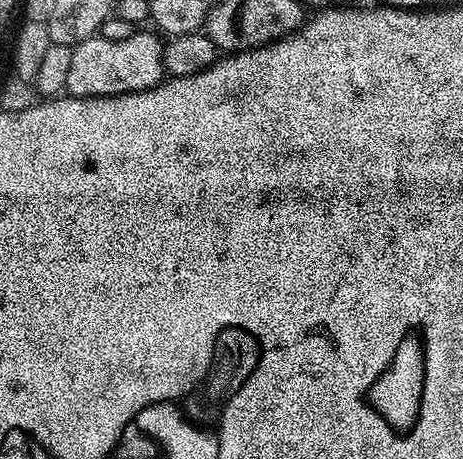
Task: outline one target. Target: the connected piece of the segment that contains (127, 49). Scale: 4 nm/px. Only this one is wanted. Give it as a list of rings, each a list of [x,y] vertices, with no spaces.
[[[138,30],[130,34],[130,38],[122,38],[122,42],[114,42],[102,35],[91,36],[88,40],[72,48],[70,71],[66,77],[66,92],[70,96],[117,96],[155,88],[165,79],[164,48],[165,41],[155,31]]]

